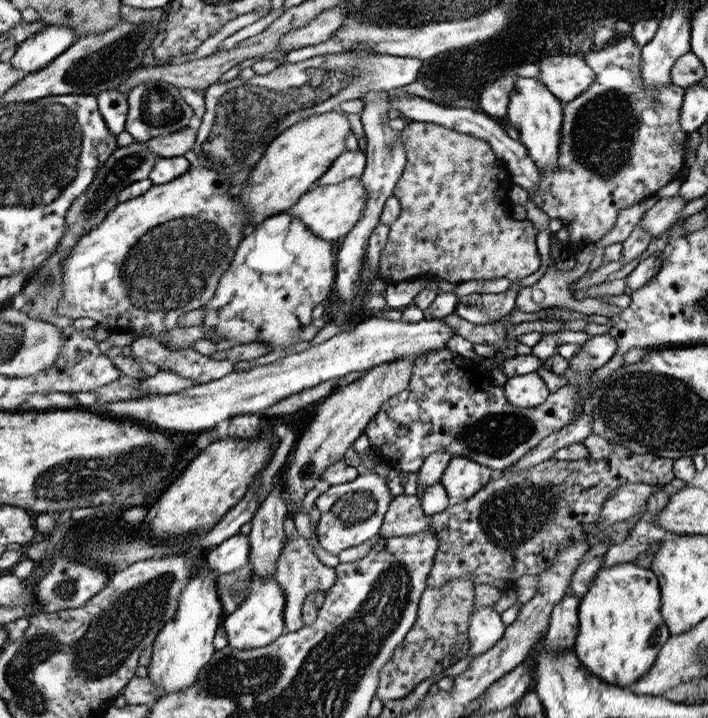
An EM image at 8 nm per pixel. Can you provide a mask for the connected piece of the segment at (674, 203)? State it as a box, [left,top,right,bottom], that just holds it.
[640,196,688,238]

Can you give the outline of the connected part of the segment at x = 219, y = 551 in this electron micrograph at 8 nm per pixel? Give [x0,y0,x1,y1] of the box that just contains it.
[203,533,251,575]

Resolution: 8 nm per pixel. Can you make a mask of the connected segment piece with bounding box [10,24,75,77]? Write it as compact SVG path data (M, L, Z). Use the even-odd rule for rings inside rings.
M45 24L42 30L19 44L10 62L24 77L29 73L39 72L70 49L75 44L74 38L72 28Z

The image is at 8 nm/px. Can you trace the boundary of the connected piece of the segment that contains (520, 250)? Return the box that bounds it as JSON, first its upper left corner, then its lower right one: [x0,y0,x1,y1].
[379,121,540,284]

